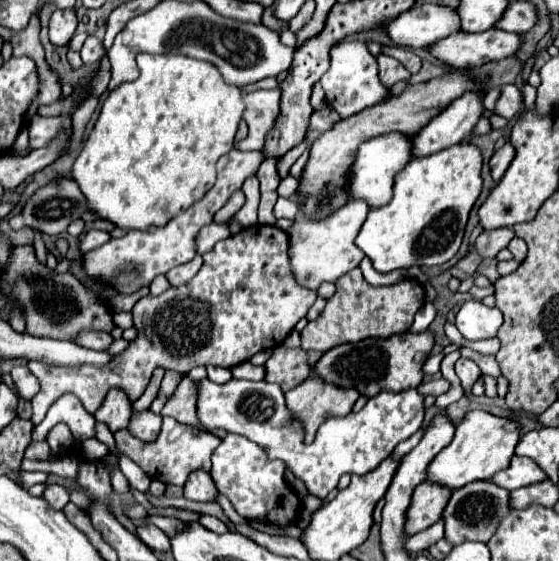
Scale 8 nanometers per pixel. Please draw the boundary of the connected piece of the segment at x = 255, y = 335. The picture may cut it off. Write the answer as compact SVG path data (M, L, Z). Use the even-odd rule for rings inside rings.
M254 224L254 226L242 228L238 234L218 242L202 258L204 258L204 264L190 282L176 286L176 288L168 288L160 296L146 296L132 308L134 328L138 330L138 336L128 344L124 352L114 356L108 364L104 366L90 366L90 364L50 366L50 364L42 364L36 360L28 360L30 372L40 380L40 386L42 386L32 402L34 426L38 426L44 420L48 408L66 392L72 392L74 396L78 396L84 408L90 414L94 414L102 406L110 388L120 388L128 396L130 402L136 402L144 394L152 378L152 370L156 368L174 370L186 376L194 366L212 364L212 366L232 368L236 364L242 364L248 358L252 358L256 352L272 350L280 346L286 340L286 336L294 330L298 320L306 316L306 312L310 310L310 306L314 304L318 296L316 292L306 292L306 288L298 288L298 284L290 280L290 268L288 268L290 258L286 258L286 232L276 226Z

